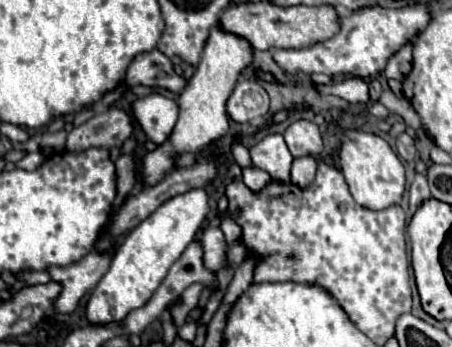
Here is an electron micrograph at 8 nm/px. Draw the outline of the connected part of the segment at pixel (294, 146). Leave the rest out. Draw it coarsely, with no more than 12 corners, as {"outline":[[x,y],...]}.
{"outline":[[296,121],[284,139],[292,157],[320,157],[318,125]]}

